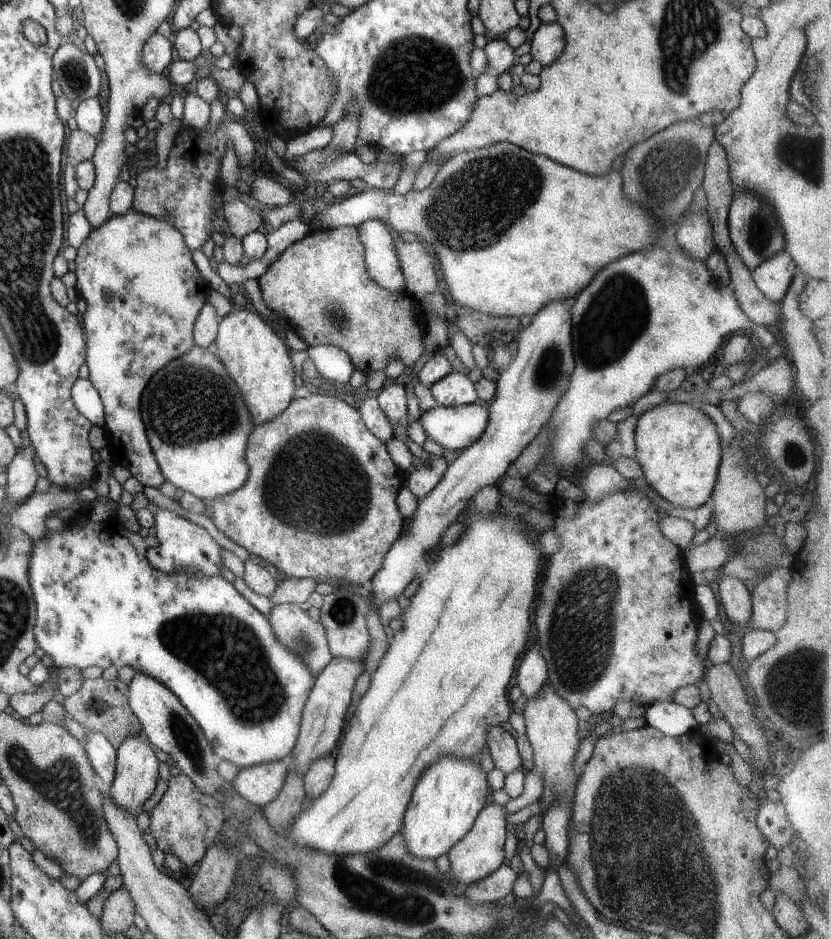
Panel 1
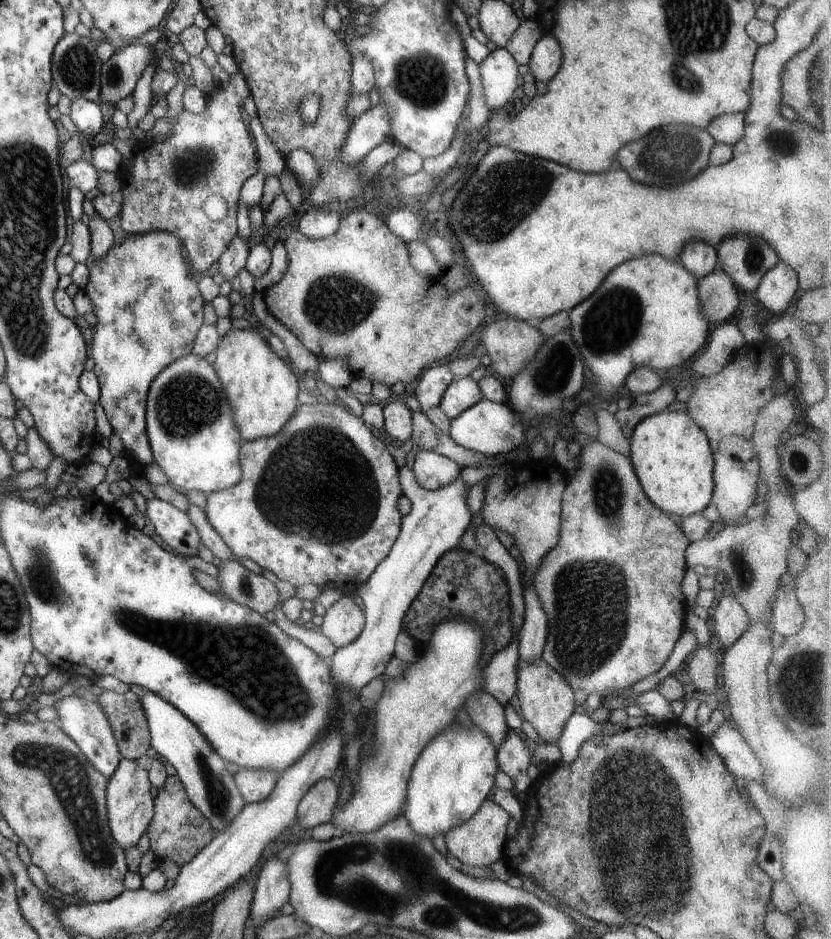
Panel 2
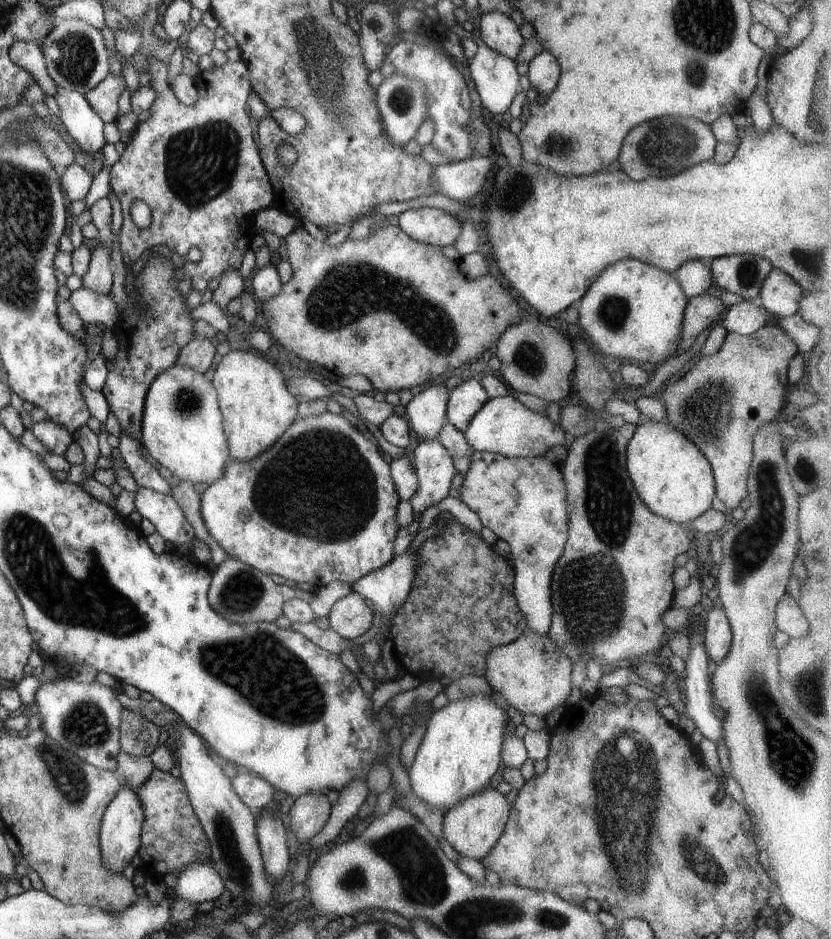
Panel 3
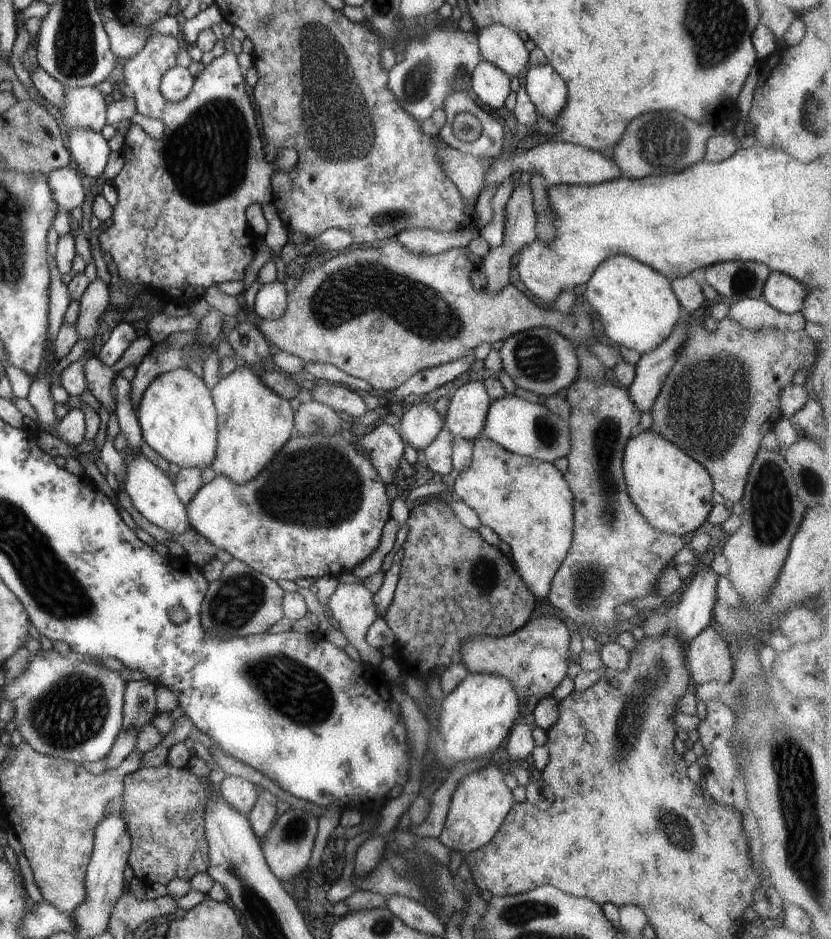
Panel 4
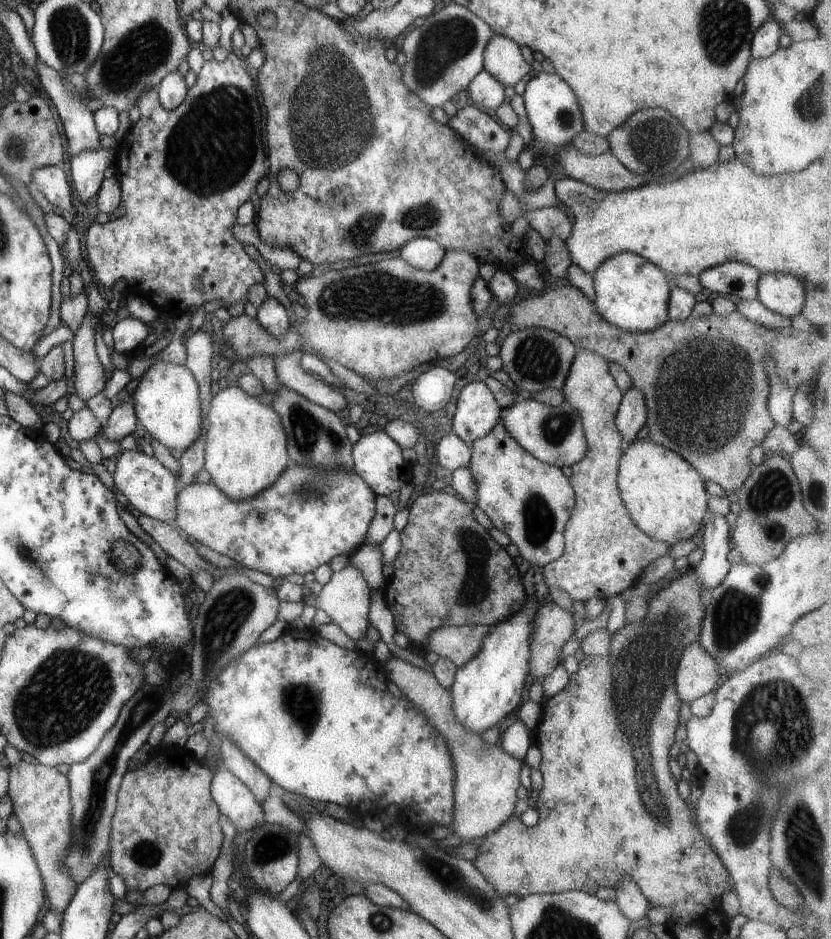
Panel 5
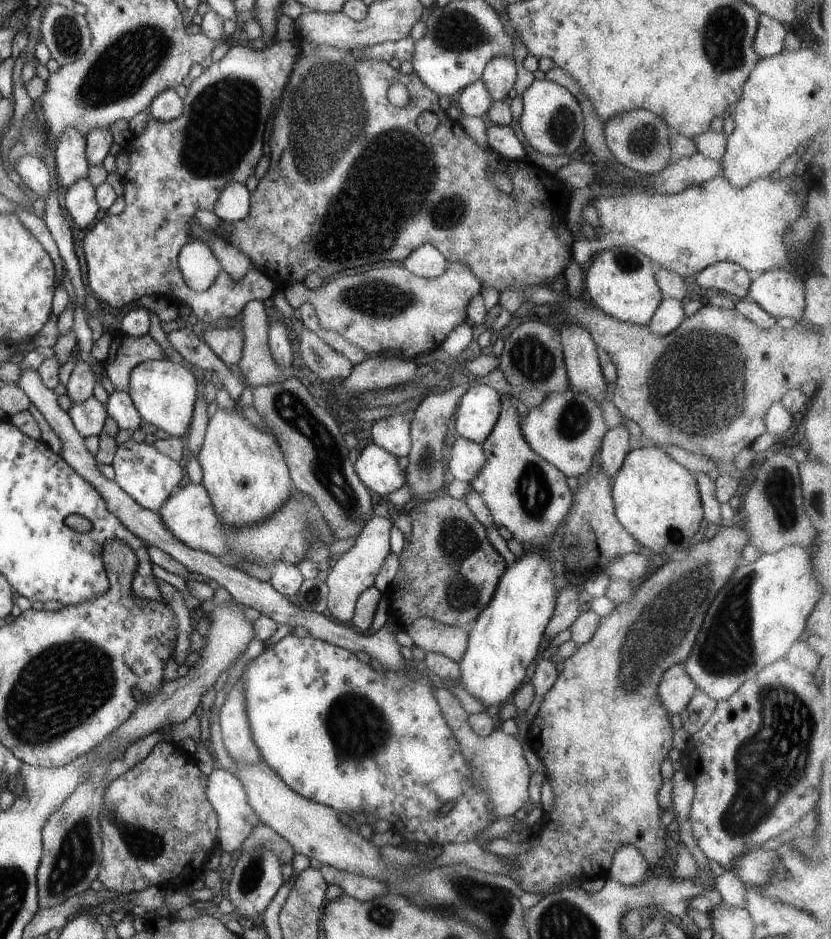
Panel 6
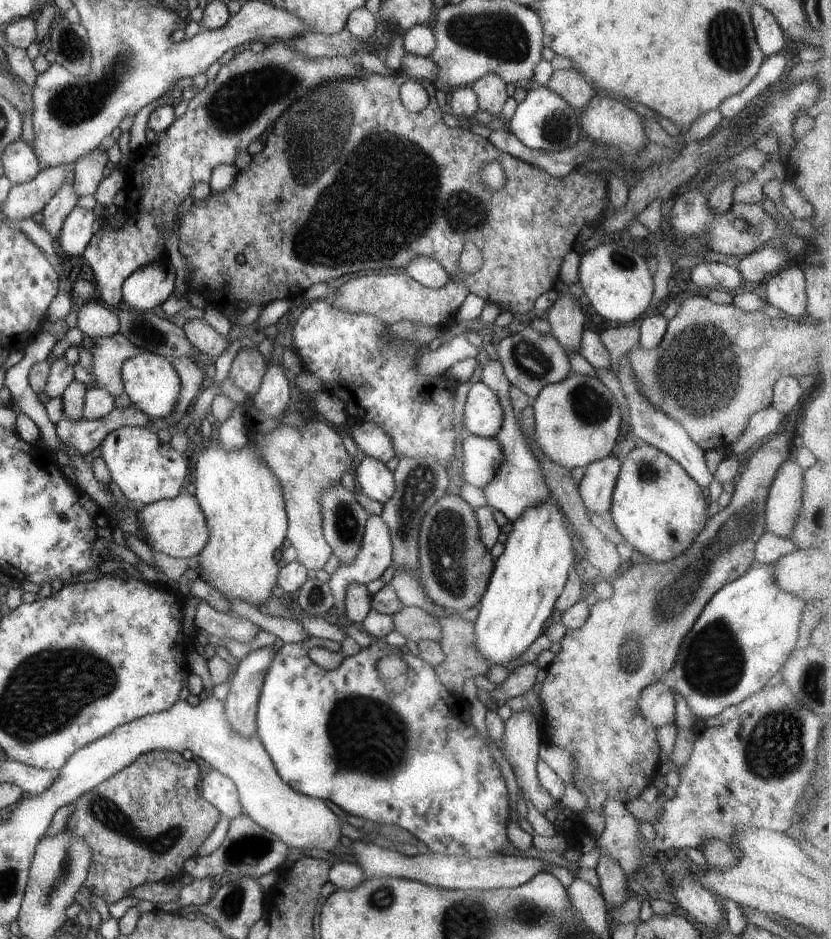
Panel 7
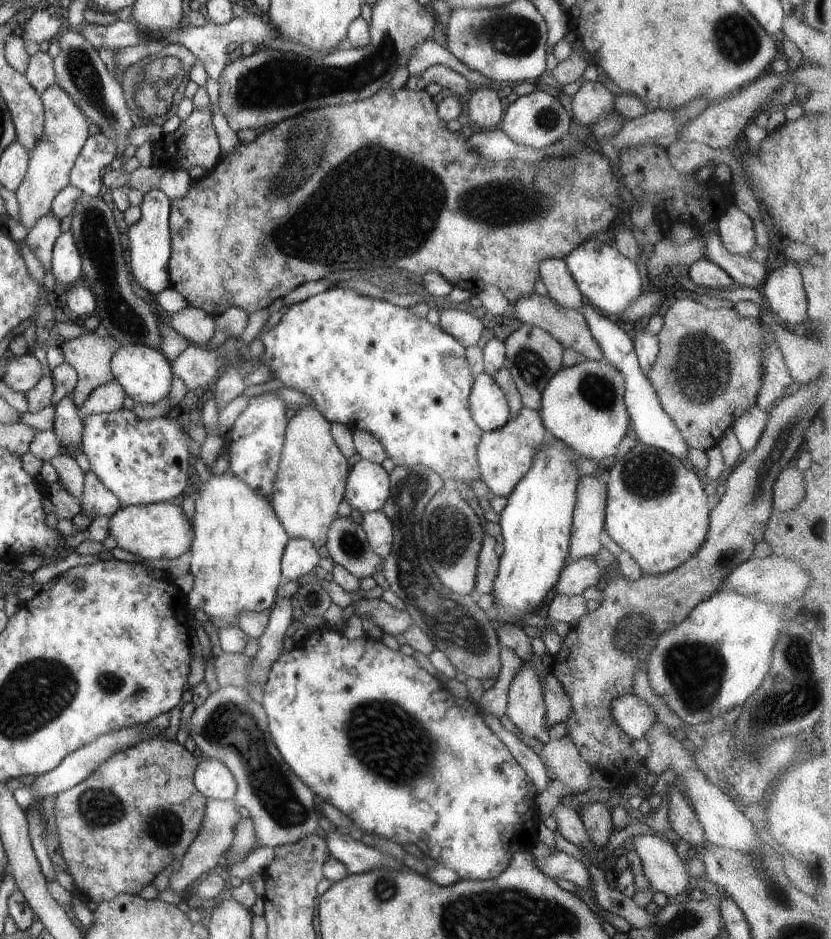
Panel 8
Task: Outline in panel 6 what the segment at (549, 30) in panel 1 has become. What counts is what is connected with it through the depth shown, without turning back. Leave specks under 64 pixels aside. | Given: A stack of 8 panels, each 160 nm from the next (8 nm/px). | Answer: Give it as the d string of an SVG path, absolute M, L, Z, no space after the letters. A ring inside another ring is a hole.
M534 79L522 93L523 111L519 116L519 127L526 143L541 156L571 154L583 144L585 120L583 110L575 96L549 80Z

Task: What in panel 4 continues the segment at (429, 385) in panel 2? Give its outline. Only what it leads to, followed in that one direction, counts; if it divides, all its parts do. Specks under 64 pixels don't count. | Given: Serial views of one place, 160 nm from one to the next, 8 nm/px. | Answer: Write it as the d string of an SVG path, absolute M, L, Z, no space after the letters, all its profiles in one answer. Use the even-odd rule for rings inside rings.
M417 402L412 405L395 426L404 442L416 451L423 451L443 430L445 422L434 408L434 403Z

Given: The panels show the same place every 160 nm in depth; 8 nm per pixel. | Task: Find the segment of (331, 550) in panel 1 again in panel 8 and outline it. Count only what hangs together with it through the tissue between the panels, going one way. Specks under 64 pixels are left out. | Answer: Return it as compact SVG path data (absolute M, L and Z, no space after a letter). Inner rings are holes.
M171 501L147 505L124 505L109 517L109 536L119 549L141 556L145 560L175 559L189 550L193 535L192 524L180 506Z

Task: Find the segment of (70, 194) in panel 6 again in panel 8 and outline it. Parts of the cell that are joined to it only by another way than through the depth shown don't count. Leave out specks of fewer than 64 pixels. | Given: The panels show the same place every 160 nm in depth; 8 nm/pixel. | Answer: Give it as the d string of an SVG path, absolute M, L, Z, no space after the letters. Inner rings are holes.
M71 228L60 233L52 249L50 269L59 284L74 284L82 272L81 254L75 246Z

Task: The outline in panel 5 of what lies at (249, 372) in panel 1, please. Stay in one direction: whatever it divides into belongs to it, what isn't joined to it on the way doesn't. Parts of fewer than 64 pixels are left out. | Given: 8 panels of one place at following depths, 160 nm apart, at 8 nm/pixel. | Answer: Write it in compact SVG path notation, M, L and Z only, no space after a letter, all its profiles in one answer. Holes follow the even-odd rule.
M227 386L214 394L209 402L207 412L208 426L205 430L204 464L203 469L209 473L209 481L215 488L219 488L231 500L245 500L253 498L255 494L271 486L275 478L279 477L281 470L289 464L287 455L287 438L279 414L273 410L271 404L260 403L255 396L245 394L239 386Z

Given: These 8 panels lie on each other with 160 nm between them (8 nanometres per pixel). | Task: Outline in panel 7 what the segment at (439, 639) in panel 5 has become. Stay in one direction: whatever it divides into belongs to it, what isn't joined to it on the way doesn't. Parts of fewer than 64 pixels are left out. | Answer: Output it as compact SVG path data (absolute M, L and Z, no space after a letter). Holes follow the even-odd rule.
M403 607L391 615L394 630L403 638L413 640L432 640L438 644L442 633L437 621L419 607Z

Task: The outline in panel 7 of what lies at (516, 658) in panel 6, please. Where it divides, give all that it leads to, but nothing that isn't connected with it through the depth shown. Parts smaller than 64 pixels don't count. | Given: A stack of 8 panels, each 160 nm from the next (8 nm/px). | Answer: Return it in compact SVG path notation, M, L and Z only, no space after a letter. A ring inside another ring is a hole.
M549 498L526 508L511 523L504 548L494 561L485 592L474 620L476 653L491 664L503 664L521 654L542 634L543 624L561 594L574 552L564 514L556 500Z

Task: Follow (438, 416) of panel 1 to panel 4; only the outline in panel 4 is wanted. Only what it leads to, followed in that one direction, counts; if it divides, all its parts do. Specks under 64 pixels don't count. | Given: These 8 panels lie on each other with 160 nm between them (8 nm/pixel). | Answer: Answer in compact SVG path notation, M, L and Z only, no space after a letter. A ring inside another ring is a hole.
M510 394L490 400L479 436L489 438L511 454L547 463L566 457L569 451L569 429L566 420L551 414L542 401L533 404Z

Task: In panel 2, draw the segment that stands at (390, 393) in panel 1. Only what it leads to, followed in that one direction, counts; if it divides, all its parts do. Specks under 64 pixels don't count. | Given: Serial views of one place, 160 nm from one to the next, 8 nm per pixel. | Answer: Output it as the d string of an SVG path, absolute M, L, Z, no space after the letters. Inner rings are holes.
M392 397L383 404L384 423L382 427L388 442L393 441L401 444L412 435L411 410L404 403L404 398Z

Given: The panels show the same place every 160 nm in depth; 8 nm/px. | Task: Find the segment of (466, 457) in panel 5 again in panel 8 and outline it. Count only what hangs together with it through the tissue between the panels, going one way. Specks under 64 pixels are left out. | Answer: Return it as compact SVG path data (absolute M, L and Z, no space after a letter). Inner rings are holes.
M524 407L517 414L517 418L510 419L501 428L482 432L479 442L475 446L475 454L477 464L479 464L479 474L481 474L480 480L492 495L497 497L509 495L517 480L529 470L533 460L533 448L537 444L541 444L543 436L545 436L545 430L538 411Z

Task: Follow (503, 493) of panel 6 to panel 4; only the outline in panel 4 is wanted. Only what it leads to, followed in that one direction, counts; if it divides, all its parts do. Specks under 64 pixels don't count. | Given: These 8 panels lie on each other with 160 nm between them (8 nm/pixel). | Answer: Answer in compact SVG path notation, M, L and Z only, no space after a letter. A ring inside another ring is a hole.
M479 436L472 444L470 466L459 473L450 491L475 511L481 526L491 528L499 540L511 549L509 552L515 572L521 578L523 586L533 596L533 600L547 598L551 580L565 558L572 540L572 494L562 473L551 463L511 454L497 446L495 442L491 442L489 438Z

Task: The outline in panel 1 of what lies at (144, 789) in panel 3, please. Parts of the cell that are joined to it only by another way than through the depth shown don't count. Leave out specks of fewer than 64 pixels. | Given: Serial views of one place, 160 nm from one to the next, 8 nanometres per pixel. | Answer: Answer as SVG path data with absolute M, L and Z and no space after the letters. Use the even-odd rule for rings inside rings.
M180 773L168 780L165 792L161 795L159 802L152 808L149 822L144 826L149 826L150 833L156 840L156 846L164 854L174 854L187 867L194 866L201 860L205 849L216 840L226 817L225 808L221 803L215 802L212 797L205 796L186 774Z

